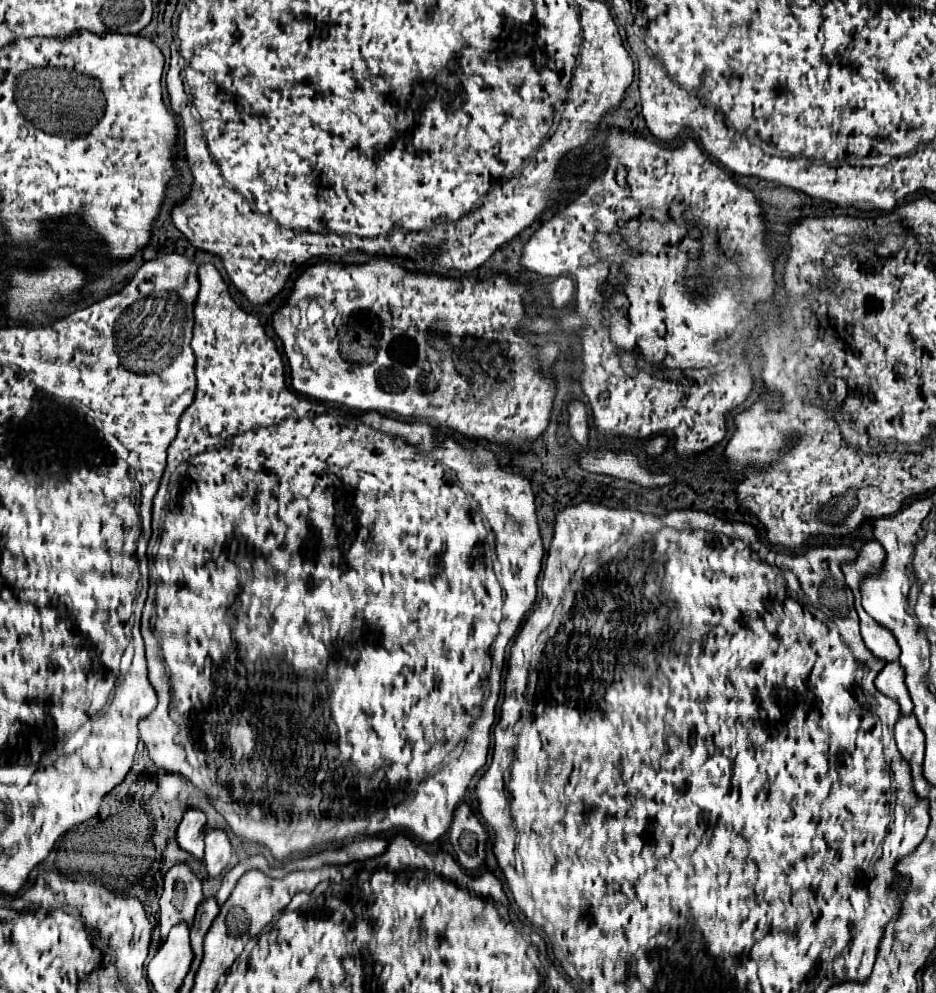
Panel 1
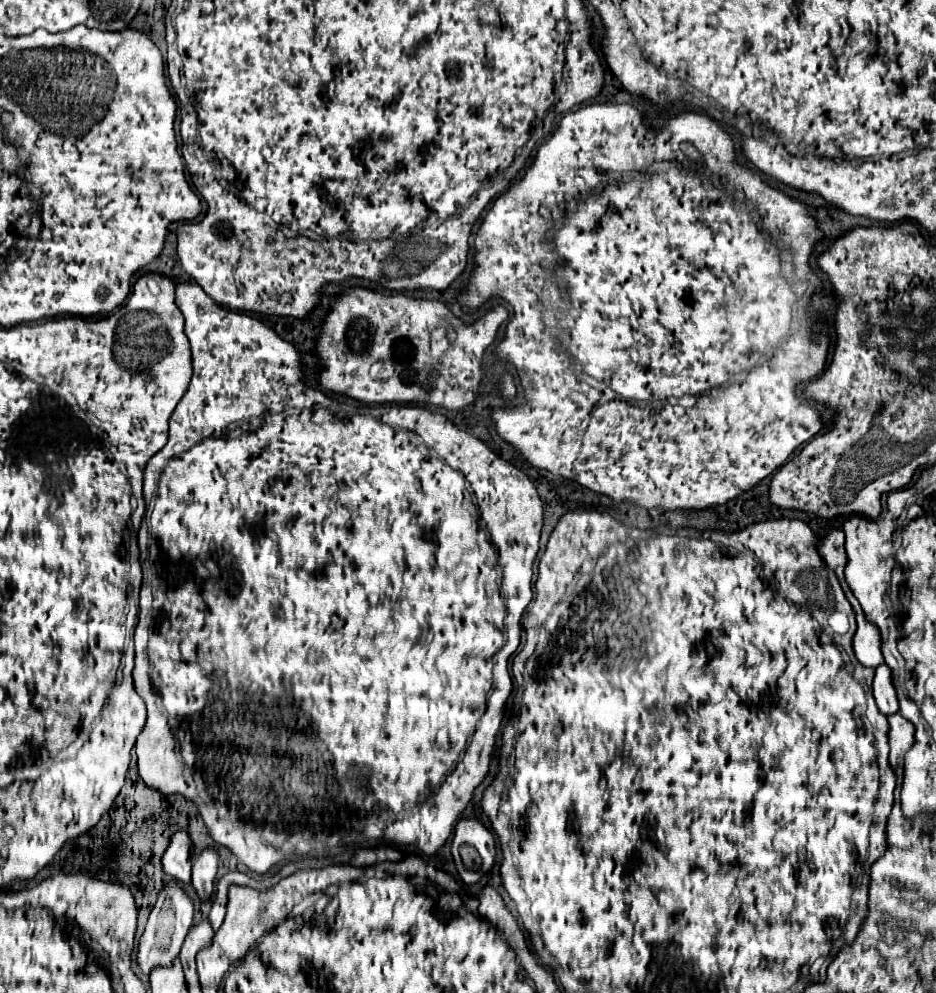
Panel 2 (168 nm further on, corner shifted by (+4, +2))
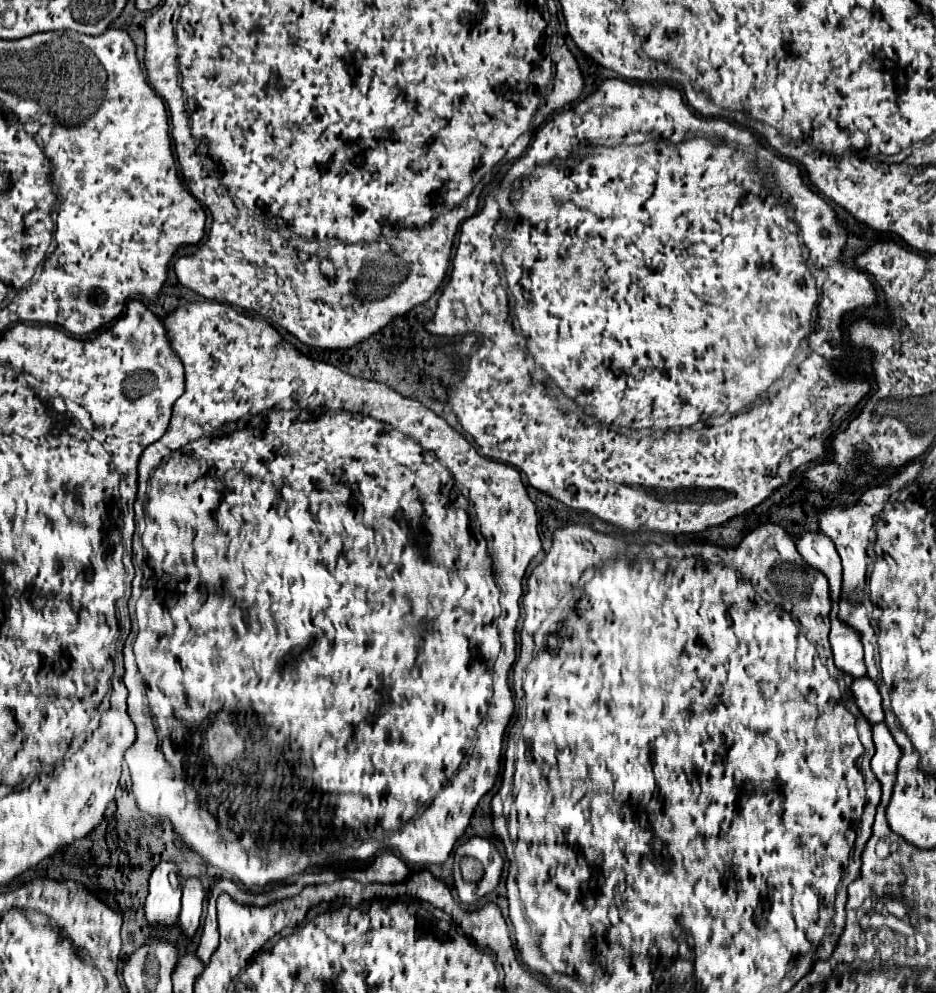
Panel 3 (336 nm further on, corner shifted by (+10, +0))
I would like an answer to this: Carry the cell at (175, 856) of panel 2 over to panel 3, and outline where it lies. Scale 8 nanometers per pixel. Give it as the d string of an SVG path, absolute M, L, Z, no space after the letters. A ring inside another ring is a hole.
M159 862L149 878L149 896L145 900L145 916L151 924L171 926L181 910L181 880L177 864Z

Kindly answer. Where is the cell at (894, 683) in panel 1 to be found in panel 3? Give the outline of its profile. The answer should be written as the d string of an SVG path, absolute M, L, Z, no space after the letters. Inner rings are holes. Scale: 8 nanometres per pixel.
M869 676L855 678L853 684L851 684L851 692L855 694L859 710L865 714L865 718L871 724L883 722L885 714L883 714L883 708L881 708L881 694L879 694L879 688L875 686L875 682Z

